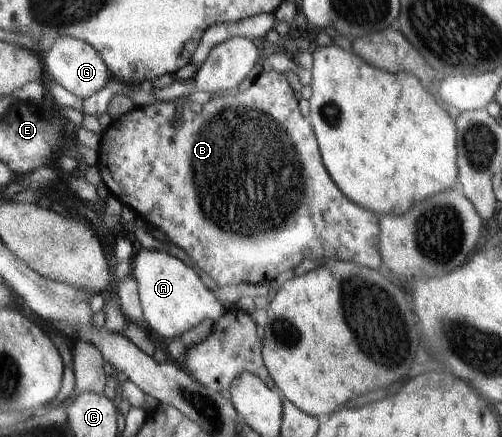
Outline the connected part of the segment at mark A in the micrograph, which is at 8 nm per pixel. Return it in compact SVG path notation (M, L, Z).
M142 249L135 256L134 276L140 285L143 307L148 317L150 329L163 337L180 337L195 329L207 319L219 322L228 313L213 290L205 285L199 273L185 261L165 250Z

